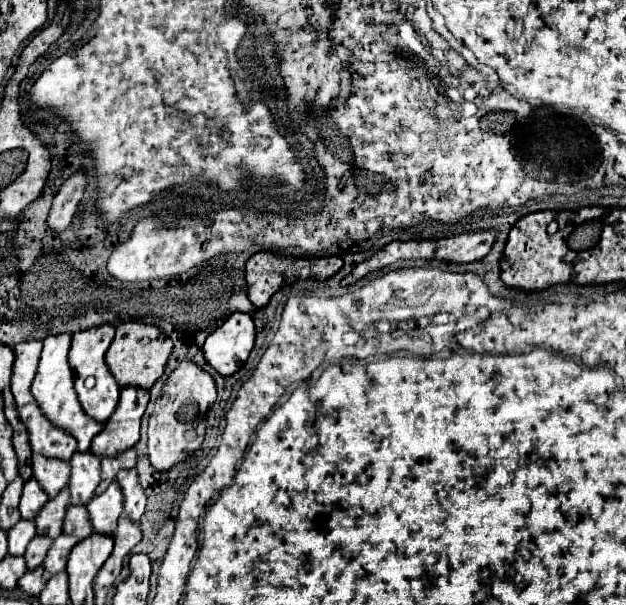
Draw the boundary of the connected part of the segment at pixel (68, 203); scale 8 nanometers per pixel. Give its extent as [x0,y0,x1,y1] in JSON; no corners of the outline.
[49,169,87,233]

